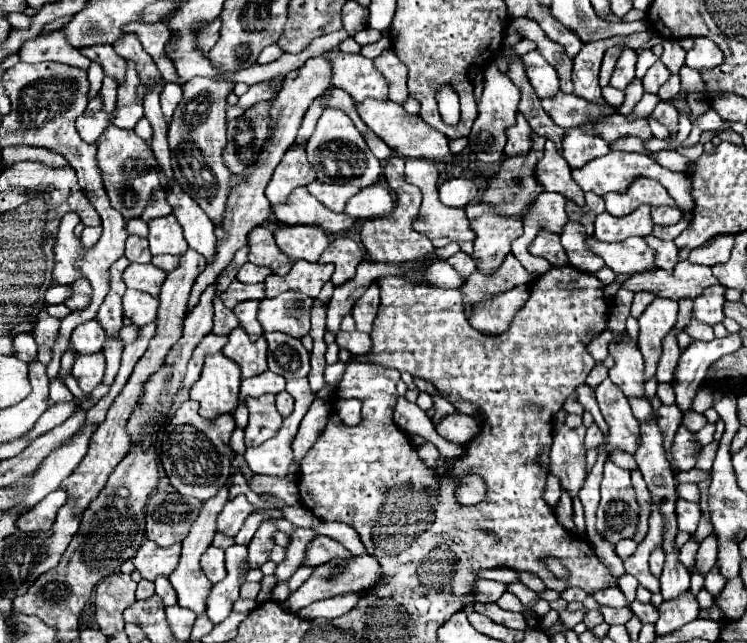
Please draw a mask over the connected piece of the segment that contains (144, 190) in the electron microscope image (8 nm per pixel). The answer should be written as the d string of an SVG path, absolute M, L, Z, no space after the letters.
M109 125L97 143L99 143L97 161L103 173L103 183L111 199L111 205L125 217L125 221L133 217L141 217L145 205L151 201L153 191L161 189L161 181L159 181L161 169L157 159L153 157L151 145L141 137L137 137L135 131L117 129L115 125Z

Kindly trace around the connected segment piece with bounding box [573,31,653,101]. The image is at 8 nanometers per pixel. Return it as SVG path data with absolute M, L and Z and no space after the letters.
M642 31L629 36L614 36L593 43L585 43L579 55L573 59L573 83L575 95L589 101L603 101L601 85L599 85L599 67L605 49L617 44L626 44L637 50L652 37L652 31Z

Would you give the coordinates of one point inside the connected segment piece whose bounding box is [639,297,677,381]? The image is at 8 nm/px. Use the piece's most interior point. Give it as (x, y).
(659, 318)

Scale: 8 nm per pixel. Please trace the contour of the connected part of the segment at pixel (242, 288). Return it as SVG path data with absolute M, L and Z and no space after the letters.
M233 281L227 289L225 289L225 293L221 293L219 297L221 297L221 301L225 303L225 307L229 307L229 309L233 309L237 303L241 303L241 301L245 301L245 299L263 299L265 297L265 285L263 283L253 283L253 285L245 285L245 283L241 283L241 281Z

